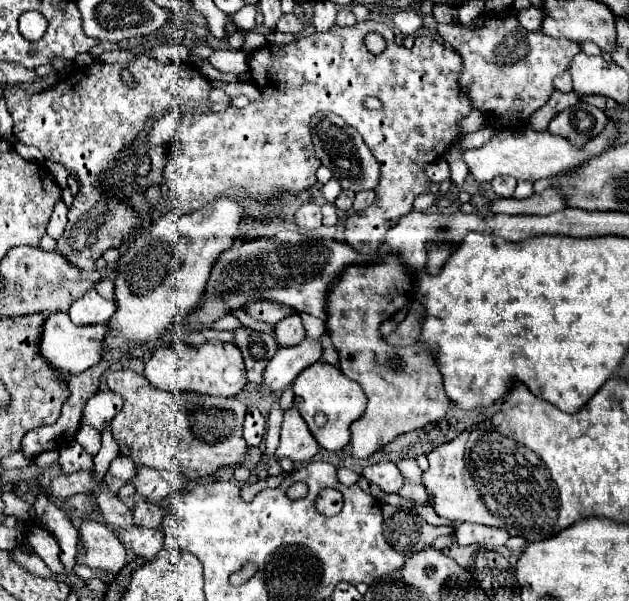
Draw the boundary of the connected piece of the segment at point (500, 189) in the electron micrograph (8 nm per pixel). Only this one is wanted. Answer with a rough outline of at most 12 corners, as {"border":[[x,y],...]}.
{"border":[[494,178],[492,190],[500,198],[514,196],[514,178]]}

